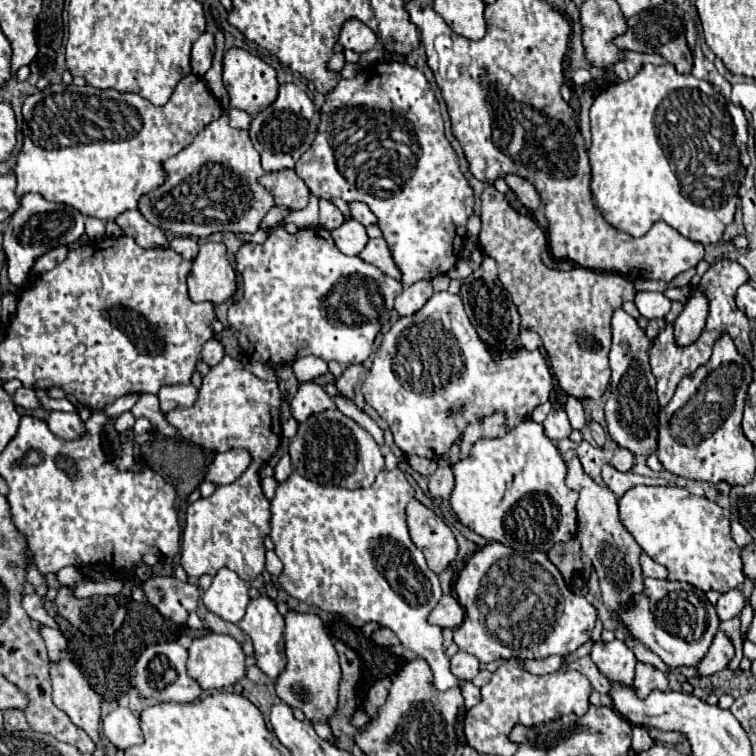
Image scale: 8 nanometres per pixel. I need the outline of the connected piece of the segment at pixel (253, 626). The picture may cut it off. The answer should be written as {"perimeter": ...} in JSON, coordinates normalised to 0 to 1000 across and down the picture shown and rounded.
{"perimeter":[[[356,790],[332,792],[324,816],[316,821],[316,829],[335,848],[340,882],[351,893],[364,898],[372,890],[372,885],[377,885],[377,853],[374,853],[377,821],[366,808],[364,795]]]}

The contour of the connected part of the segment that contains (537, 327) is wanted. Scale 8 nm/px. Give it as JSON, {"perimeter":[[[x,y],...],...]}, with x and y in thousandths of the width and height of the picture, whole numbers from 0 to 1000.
{"perimeter":[[[642,247],[636,258],[636,306],[634,327],[639,337],[655,343],[660,356],[660,372],[676,388],[679,401],[687,409],[689,430],[697,438],[708,438],[721,456],[729,488],[739,509],[763,528],[792,528],[808,501],[806,491],[806,459],[808,459],[808,417],[827,398],[840,396],[840,380],[819,361],[795,361],[774,353],[758,353],[755,358],[734,358],[716,348],[716,332],[721,332],[721,308],[700,287],[684,282],[671,263],[652,247]]]}

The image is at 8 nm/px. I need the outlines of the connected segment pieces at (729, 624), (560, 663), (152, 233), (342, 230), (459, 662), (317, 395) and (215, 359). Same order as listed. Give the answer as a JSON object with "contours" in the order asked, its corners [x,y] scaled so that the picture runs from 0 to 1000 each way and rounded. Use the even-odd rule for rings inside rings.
{"contours":[[[[978,816],[964,819],[964,821],[956,821],[956,824],[951,827],[951,832],[959,835],[959,840],[962,840],[962,843],[970,848],[970,853],[972,853],[972,869],[970,869],[970,874],[964,877],[964,885],[975,885],[978,877],[980,877],[980,872],[983,872],[983,845],[980,845],[980,837],[978,837]]],[[[731,866],[731,869],[716,872],[716,874],[692,874],[692,880],[694,880],[694,885],[700,885],[702,890],[724,893],[724,890],[734,890],[734,888],[739,888],[742,882],[747,882],[747,874],[745,874],[745,869]]],[[[181,276],[171,282],[160,282],[160,287],[152,290],[152,295],[163,303],[165,311],[176,313],[187,327],[224,327],[224,316],[218,313],[218,306],[208,298],[200,298]]],[[[462,290],[451,300],[440,303],[438,313],[440,313],[446,329],[456,337],[475,337],[488,316],[483,308],[483,300],[470,290]]],[[[602,864],[597,869],[597,890],[604,896],[604,898],[615,898],[615,901],[623,901],[631,890],[634,890],[634,874],[631,869],[620,866],[620,864]]],[[[409,504],[409,507],[398,507],[396,520],[390,520],[390,525],[385,528],[385,549],[393,560],[406,557],[411,549],[427,546],[433,541],[440,538],[438,525],[427,517],[425,509]]],[[[276,448],[276,451],[271,454],[266,470],[269,470],[269,478],[282,485],[282,483],[287,483],[287,480],[298,472],[298,462],[295,462],[295,456],[292,456],[287,448]]]]}

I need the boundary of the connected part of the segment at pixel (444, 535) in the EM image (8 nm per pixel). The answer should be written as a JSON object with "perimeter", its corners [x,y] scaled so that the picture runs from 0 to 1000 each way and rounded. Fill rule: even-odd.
{"perimeter":[[[544,660],[538,668],[541,708],[554,729],[560,729],[565,747],[573,758],[586,758],[604,737],[607,718],[599,702],[570,673]]]}

